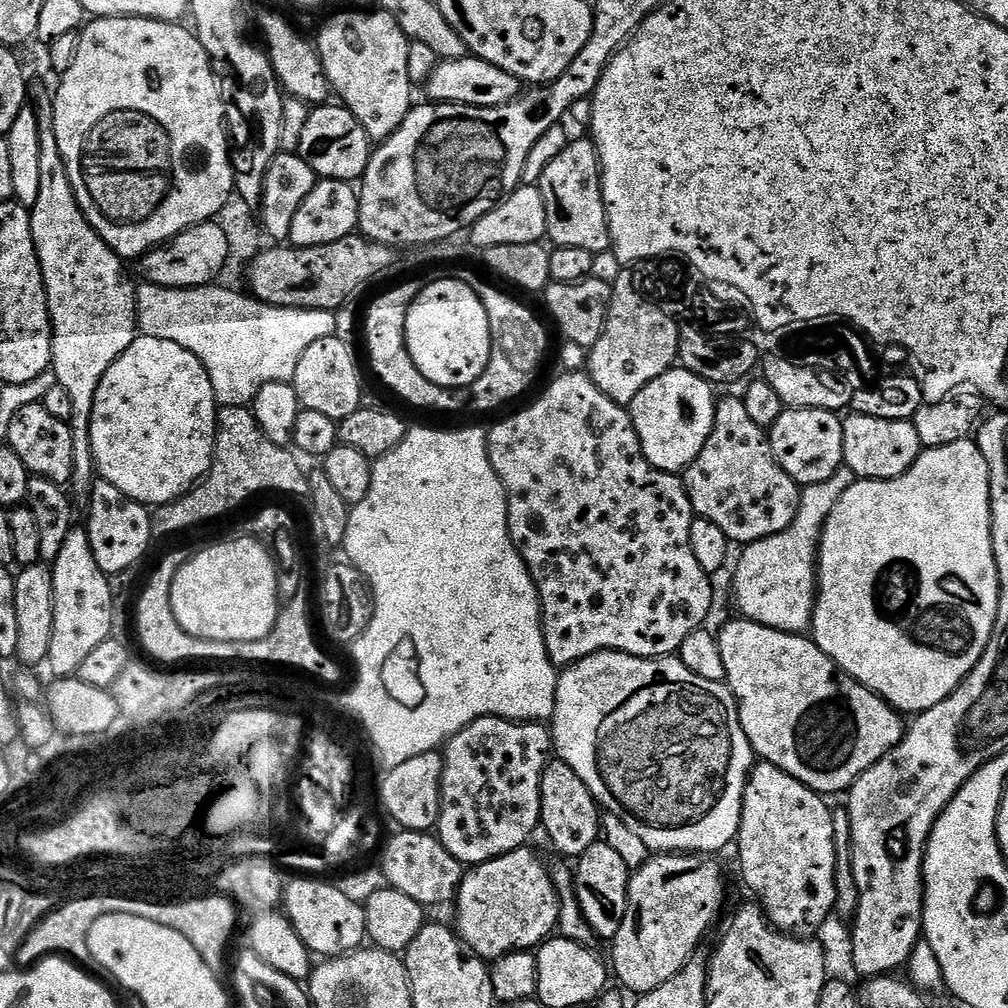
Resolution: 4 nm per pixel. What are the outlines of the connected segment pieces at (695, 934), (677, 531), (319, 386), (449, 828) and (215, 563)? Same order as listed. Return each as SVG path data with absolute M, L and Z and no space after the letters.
M652 854L641 868L631 873L626 918L622 918L622 926L618 926L618 934L610 942L610 968L615 979L616 976L620 979L621 989L635 994L654 990L662 982L670 982L697 955L696 947L703 942L724 904L724 872L716 860L719 859L708 854Z
M565 371L541 394L540 400L529 408L521 410L517 416L508 416L501 424L496 424L486 432L488 438L488 457L503 482L508 499L508 525L510 538L518 554L526 562L540 595L540 610L544 618L544 641L553 664L567 666L576 664L582 658L599 652L625 652L631 656L641 656L655 660L661 656L679 653L682 642L690 634L705 627L708 615L712 612L713 577L694 558L690 547L690 526L694 513L690 498L684 489L683 479L671 472L658 470L646 458L642 442L634 430L631 411L625 405L611 400L588 376L587 371Z
M337 336L322 338L308 347L290 381L296 387L301 409L318 410L318 414L326 414L326 418L339 422L362 406L360 368L352 351L353 345L342 342Z
M487 716L470 722L443 745L444 773L440 783L440 823L438 835L442 846L465 866L485 864L499 856L525 847L541 827L542 790L540 779L553 759L552 733L543 723L503 720Z
M239 539L224 540L202 549L197 556L189 555L178 570L170 590L170 606L174 606L174 618L178 618L178 626L182 626L186 634L218 642L254 642L266 638L276 624L282 607L276 561L259 540Z

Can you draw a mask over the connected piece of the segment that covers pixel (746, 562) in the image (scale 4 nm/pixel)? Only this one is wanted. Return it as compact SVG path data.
M843 466L826 482L807 485L801 491L798 514L794 522L782 534L774 534L770 538L762 538L753 544L743 545L740 557L736 560L736 573L732 576L732 592L736 595L736 604L740 607L739 615L746 620L753 620L762 626L770 626L774 630L804 634L811 629L812 615L816 605L816 562L820 550L820 535L824 522L834 510L838 498L844 491L855 484L857 477L850 469Z

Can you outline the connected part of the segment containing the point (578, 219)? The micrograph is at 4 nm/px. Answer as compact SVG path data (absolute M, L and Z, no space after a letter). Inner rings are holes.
M569 139L566 150L546 166L538 185L542 202L546 202L547 239L557 248L574 246L591 252L612 248L612 235L600 181L600 156L591 139Z

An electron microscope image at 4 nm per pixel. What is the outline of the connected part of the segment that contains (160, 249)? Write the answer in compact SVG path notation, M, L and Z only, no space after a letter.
M216 222L199 224L188 228L182 234L178 234L172 240L159 244L153 252L148 252L142 258L144 264L143 279L150 284L157 284L163 288L202 288L213 283L215 276L219 277L224 271L228 256L226 235Z

